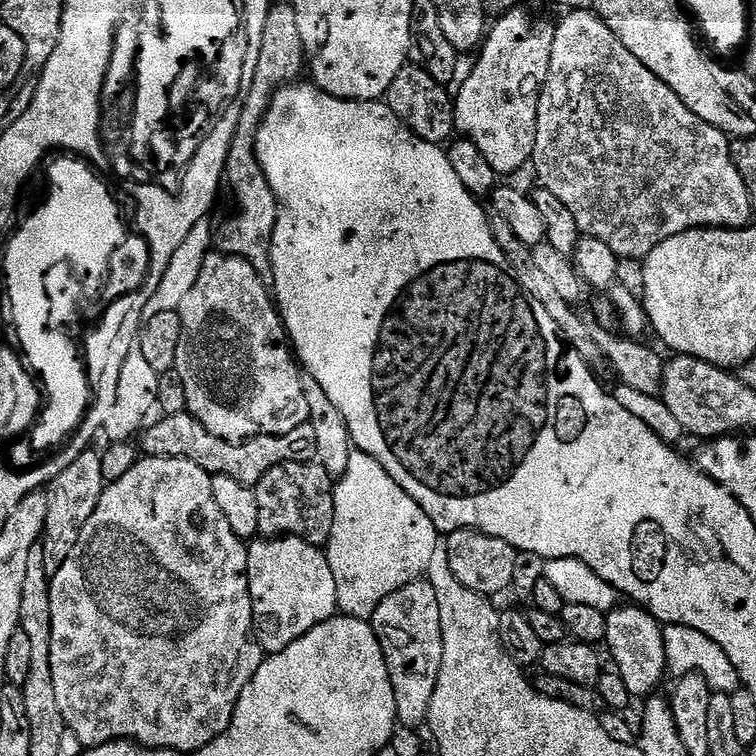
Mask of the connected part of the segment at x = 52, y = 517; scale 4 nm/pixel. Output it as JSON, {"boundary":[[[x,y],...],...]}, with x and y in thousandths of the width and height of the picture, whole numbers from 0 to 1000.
{"boundary":[[[107,597],[103,606],[98,606],[98,611],[93,611],[93,616],[87,616],[87,622],[82,622],[82,627],[77,627],[62,642],[63,652],[63,673],[61,675],[61,696],[56,718],[61,728],[61,759],[69,763],[77,759],[77,754],[82,754],[82,743],[87,743],[87,738],[93,738],[93,728],[98,728],[98,721],[103,717],[103,706],[108,706],[108,696],[114,696],[114,690],[119,687],[119,680],[124,680],[124,669],[130,669],[130,664],[135,659],[140,642],[135,632],[135,602],[131,597],[115,598]]]}

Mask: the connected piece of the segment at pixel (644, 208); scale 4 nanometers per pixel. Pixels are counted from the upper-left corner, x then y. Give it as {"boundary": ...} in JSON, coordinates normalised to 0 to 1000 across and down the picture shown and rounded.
{"boundary":[[[761,13],[747,15],[745,20],[746,22],[735,32],[733,56],[728,66],[728,93],[720,110],[720,118],[714,120],[712,167],[702,212],[710,220],[713,242],[722,251],[728,251],[749,272],[749,276],[759,283],[769,308],[772,312],[784,312],[802,320],[802,325],[807,325],[807,331],[812,331],[816,341],[847,347],[853,339],[860,337],[872,323],[881,320],[881,315],[892,315],[892,310],[902,310],[914,302],[991,300],[996,295],[997,272],[992,267],[987,241],[968,208],[968,190],[964,181],[944,167],[929,161],[929,156],[923,156],[915,149],[902,135],[902,130],[897,130],[897,124],[892,124],[892,119],[886,119],[886,114],[881,114],[881,108],[872,106],[854,87],[849,87],[849,82],[844,82],[844,77],[839,77],[839,71],[833,71],[833,66],[828,66],[828,61],[823,61],[823,56],[817,56],[817,50],[807,40],[807,34],[802,34],[802,29],[794,22],[783,16]]]}

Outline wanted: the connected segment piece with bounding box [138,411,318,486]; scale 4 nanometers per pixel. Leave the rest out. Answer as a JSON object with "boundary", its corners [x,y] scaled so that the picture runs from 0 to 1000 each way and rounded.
{"boundary":[[[247,544],[229,550],[213,549],[212,557],[197,560],[184,573],[183,593],[192,604],[218,603],[220,606],[241,606],[267,616],[280,630],[303,630],[321,640],[340,640],[362,616],[373,611],[405,611],[418,608],[421,583],[415,581],[415,563],[410,560],[394,563],[394,569],[384,569],[384,574],[372,577],[337,577],[321,582],[317,587],[299,585],[294,579],[283,579],[267,558],[262,558]]]}

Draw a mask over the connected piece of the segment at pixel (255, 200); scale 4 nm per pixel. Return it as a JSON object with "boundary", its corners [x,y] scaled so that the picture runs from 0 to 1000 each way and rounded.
{"boundary":[[[384,3],[376,5],[361,4],[352,19],[352,34],[347,34],[347,66],[341,66],[341,87],[336,93],[333,111],[328,116],[328,128],[320,140],[320,156],[315,156],[315,172],[304,188],[304,204],[299,204],[299,220],[291,237],[291,257],[288,261],[288,280],[291,292],[283,296],[283,323],[292,333],[302,339],[317,339],[347,368],[347,373],[358,377],[360,373],[360,311],[365,290],[370,282],[365,269],[365,258],[357,241],[349,234],[347,220],[339,208],[339,179],[354,142],[360,139],[360,130],[373,116],[398,104],[397,94],[403,94],[405,75],[399,61],[399,44],[394,41],[394,19],[389,19],[389,8]]]}

